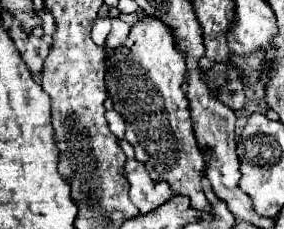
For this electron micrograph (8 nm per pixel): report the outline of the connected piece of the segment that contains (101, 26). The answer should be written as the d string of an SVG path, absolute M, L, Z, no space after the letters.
M99 16L93 24L93 42L95 44L105 44L109 28L111 28L111 18L109 16Z

